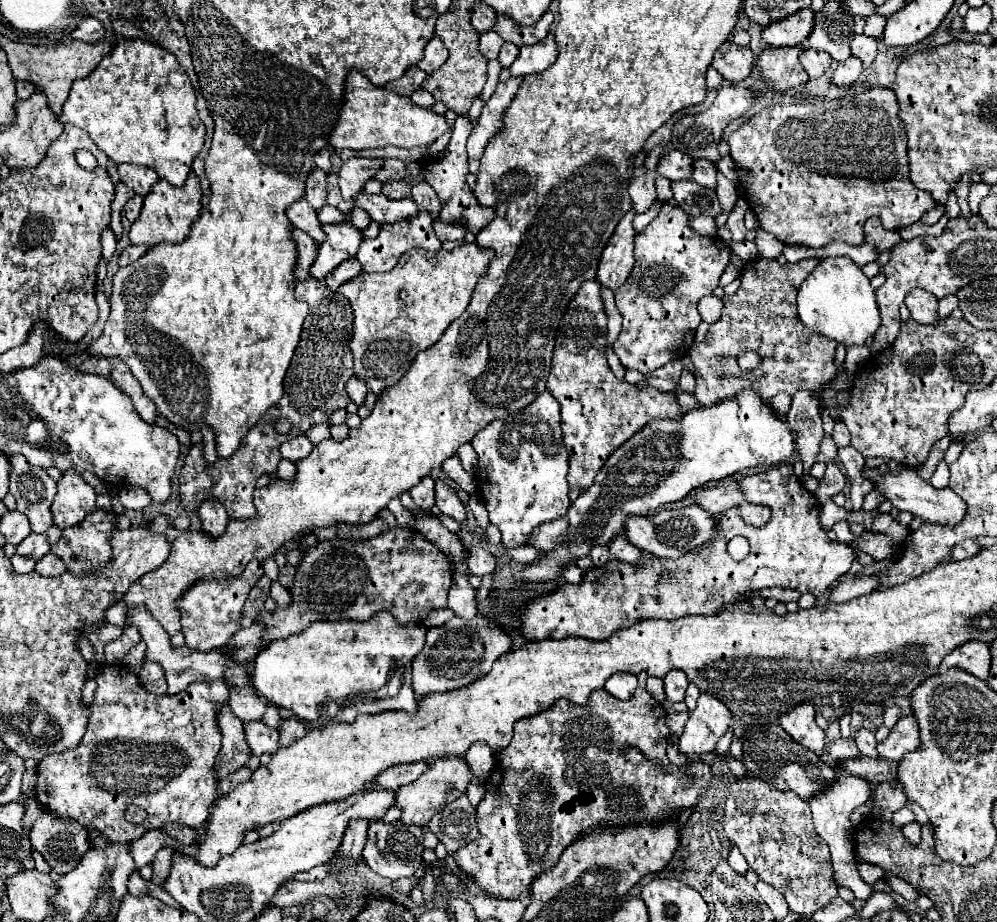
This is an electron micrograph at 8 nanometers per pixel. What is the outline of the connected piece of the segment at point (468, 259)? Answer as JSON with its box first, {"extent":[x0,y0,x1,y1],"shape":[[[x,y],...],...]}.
{"extent":[339,244,493,394],"shape":[[[463,244],[451,252],[441,250],[435,254],[427,250],[409,250],[393,270],[385,274],[363,272],[341,284],[339,292],[349,298],[355,314],[351,340],[355,376],[363,378],[375,394],[397,384],[417,352],[433,346],[449,324],[463,314],[493,254],[493,248],[481,248],[477,244]]]}

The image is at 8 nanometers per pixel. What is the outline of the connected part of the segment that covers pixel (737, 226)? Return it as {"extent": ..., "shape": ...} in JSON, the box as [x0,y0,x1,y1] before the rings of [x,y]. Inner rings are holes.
{"extent":[725,198,749,244],"shape":[[[739,198],[739,202],[733,208],[733,212],[729,214],[729,220],[727,220],[725,228],[731,232],[731,244],[737,244],[737,242],[745,240],[747,230],[745,230],[745,224],[743,224],[743,214],[745,214],[747,208],[749,208],[747,202],[743,198]]]}

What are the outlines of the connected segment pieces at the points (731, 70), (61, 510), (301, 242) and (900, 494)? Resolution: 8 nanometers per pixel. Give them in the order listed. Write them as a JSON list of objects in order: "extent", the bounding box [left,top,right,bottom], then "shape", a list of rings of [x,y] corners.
[{"extent":[713,42,753,78],"shape":[[[725,42],[717,50],[713,66],[723,74],[723,78],[747,78],[753,68],[753,52],[749,46],[741,47],[733,42]]]},{"extent":[53,470,97,528],"shape":[[[69,470],[57,482],[57,496],[53,500],[53,518],[57,528],[67,528],[81,522],[89,512],[95,510],[97,492],[83,482],[81,474]]]},{"extent":[295,230,317,280],"shape":[[[295,230],[295,242],[297,242],[297,250],[299,250],[299,260],[295,266],[295,278],[297,280],[307,280],[309,278],[309,270],[315,262],[317,256],[317,244],[313,242],[311,236],[307,236],[301,230]]]},{"extent":[863,466,965,526],"shape":[[[863,466],[863,474],[873,482],[873,490],[881,492],[895,508],[899,510],[909,510],[913,516],[917,518],[923,518],[923,522],[929,522],[929,524],[941,524],[941,526],[955,526],[963,520],[965,516],[965,502],[951,490],[951,488],[933,488],[931,484],[927,484],[919,472],[915,468],[907,468],[903,466],[899,472],[885,472],[881,474],[879,468],[869,468],[869,466]]]}]

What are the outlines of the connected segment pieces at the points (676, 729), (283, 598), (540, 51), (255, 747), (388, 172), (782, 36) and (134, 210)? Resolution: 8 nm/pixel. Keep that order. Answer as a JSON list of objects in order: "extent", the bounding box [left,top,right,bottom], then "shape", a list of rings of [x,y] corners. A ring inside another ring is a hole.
[{"extent":[666,712,689,737],"shape":[[[681,712],[681,714],[667,715],[666,724],[670,730],[670,735],[680,737],[683,733],[685,722],[687,722],[689,712]]]},{"extent":[271,582,293,608],"shape":[[[279,582],[271,584],[271,598],[279,604],[279,608],[289,608],[291,602],[293,602],[291,592],[287,588],[283,588]]]},{"extent":[509,34,557,76],"shape":[[[547,34],[545,40],[533,46],[521,46],[517,60],[509,66],[511,76],[527,76],[527,74],[541,74],[545,72],[553,60],[557,58],[555,36]]]},{"extent":[245,722,279,756],"shape":[[[247,722],[245,726],[245,738],[255,756],[261,754],[275,754],[279,748],[279,730],[269,728],[265,722]]]},{"extent":[375,158,405,182],"shape":[[[387,158],[387,166],[383,166],[377,174],[375,180],[387,182],[387,180],[403,180],[405,178],[405,164],[397,158]]]},{"extent":[761,8,813,46],"shape":[[[805,8],[765,26],[761,30],[761,38],[771,46],[799,46],[809,36],[811,28],[813,28],[813,12]]]},{"extent":[125,196,143,222],"shape":[[[133,196],[127,204],[125,204],[125,218],[129,220],[129,222],[135,222],[137,220],[137,216],[139,216],[139,212],[141,212],[141,206],[143,206],[143,196]]]}]

